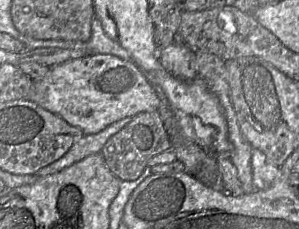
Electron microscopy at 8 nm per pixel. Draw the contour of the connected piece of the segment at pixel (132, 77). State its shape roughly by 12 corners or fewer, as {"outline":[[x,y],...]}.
{"outline":[[133,61],[49,68],[29,100],[99,133],[161,104]]}

